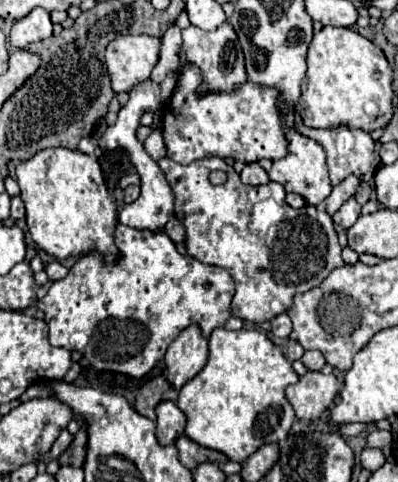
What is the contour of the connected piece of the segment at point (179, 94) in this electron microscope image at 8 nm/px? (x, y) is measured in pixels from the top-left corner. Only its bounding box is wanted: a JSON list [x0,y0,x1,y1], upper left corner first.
[163,65,287,165]

